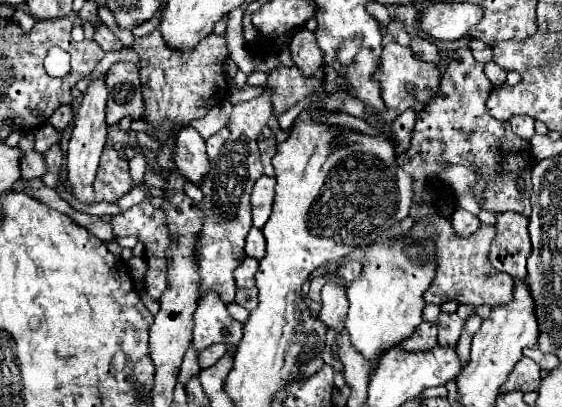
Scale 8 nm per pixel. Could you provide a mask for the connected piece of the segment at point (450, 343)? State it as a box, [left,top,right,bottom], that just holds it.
[438,313,464,347]

